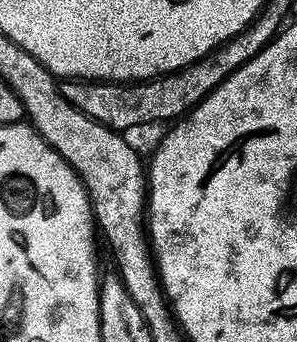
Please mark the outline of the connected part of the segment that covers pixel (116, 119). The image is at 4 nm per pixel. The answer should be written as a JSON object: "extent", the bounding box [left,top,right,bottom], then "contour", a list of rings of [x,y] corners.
{"extent":[59,34,261,134],"contour":[[[248,34],[233,36],[215,54],[170,76],[137,84],[64,80],[59,83],[60,93],[66,102],[82,110],[91,120],[98,121],[121,134],[128,133],[128,130],[154,126],[170,120],[174,122],[199,106],[228,77],[235,74],[242,65],[248,64],[260,53],[261,45],[255,44],[250,37],[251,35]]]}

